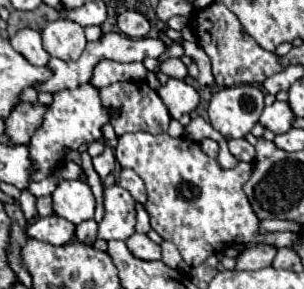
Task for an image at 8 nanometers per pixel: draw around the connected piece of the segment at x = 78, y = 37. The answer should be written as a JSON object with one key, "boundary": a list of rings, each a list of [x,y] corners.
{"boundary":[[[64,17],[52,21],[42,29],[42,41],[44,41],[44,49],[52,57],[64,61],[76,61],[86,47],[84,29],[78,23],[68,21]]]}

